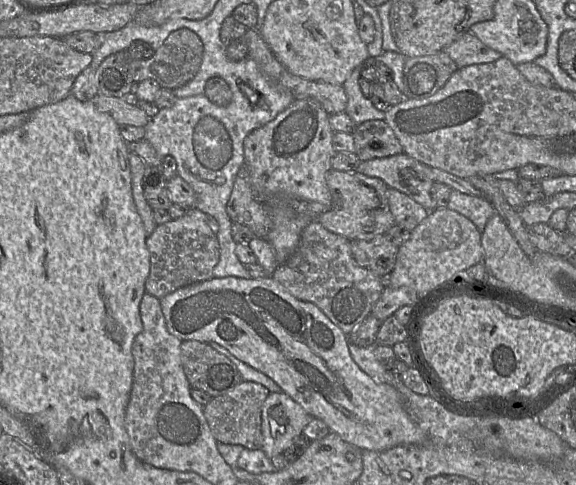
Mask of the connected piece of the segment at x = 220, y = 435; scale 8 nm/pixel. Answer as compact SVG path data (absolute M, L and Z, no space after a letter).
M242 380L226 393L213 397L204 407L203 413L212 435L217 442L241 445L251 450L262 448L262 406L270 391L263 385Z

